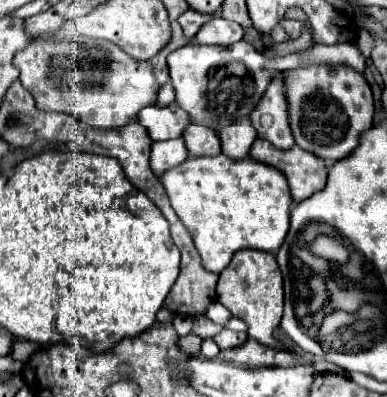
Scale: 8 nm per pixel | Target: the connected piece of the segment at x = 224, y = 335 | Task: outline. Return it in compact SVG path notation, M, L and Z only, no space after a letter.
M226 327L214 337L214 341L216 341L216 345L218 345L220 349L234 349L234 347L242 345L246 339L248 339L248 335L244 337L244 333L232 331L232 329L226 329Z

